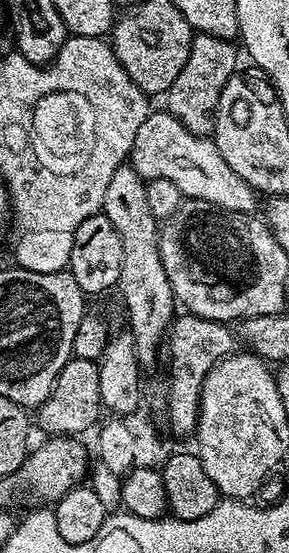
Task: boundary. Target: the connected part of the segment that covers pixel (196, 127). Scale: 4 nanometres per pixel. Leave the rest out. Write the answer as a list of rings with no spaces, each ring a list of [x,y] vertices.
[[[193,34],[190,45],[190,57],[186,57],[186,65],[182,65],[182,73],[178,73],[178,78],[174,80],[174,85],[166,93],[166,109],[190,133],[195,135],[211,136],[216,129],[216,110],[218,101],[222,97],[222,89],[226,89],[226,81],[236,74],[238,64],[236,64],[235,42],[219,39],[213,35]]]

